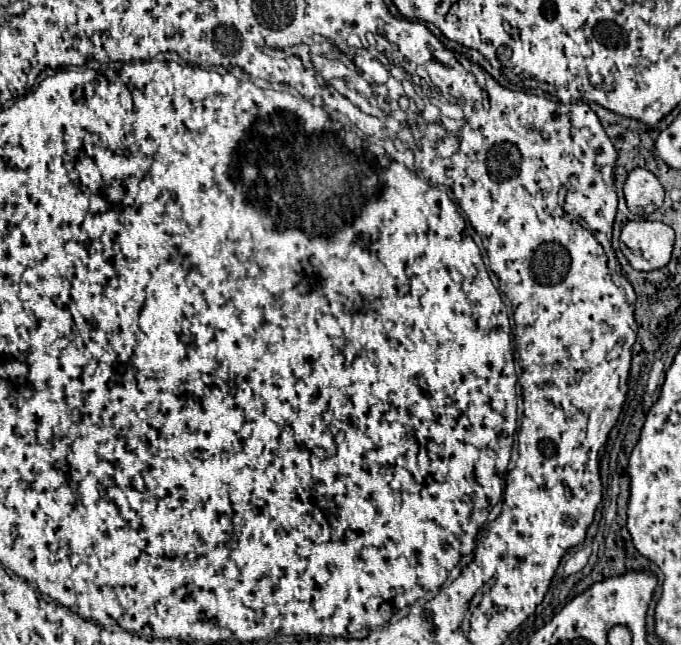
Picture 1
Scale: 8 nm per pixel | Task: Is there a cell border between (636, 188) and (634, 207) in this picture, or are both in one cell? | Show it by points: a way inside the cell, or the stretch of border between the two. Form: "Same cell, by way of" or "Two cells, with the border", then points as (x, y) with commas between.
Same cell, by way of (633, 198)

